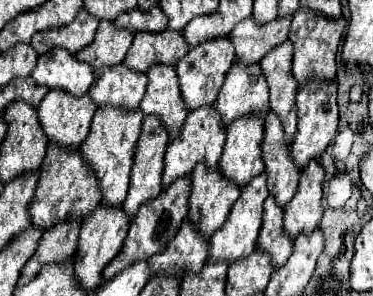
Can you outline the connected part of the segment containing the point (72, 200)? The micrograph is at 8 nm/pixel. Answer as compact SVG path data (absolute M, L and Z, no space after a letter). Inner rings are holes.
M51 143L47 147L35 197L31 201L31 223L47 231L47 227L67 219L73 213L87 217L97 207L95 203L99 201L101 201L99 183L91 167L87 167L87 163L83 161L83 153L79 151L79 147L59 147L57 143Z

